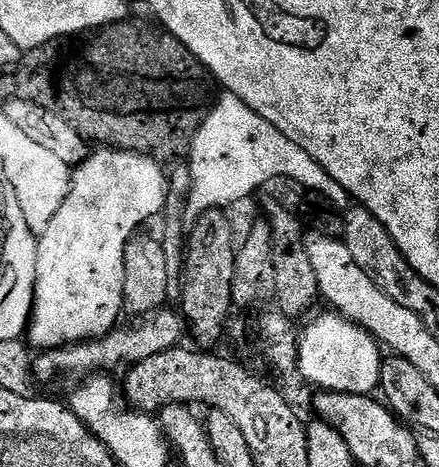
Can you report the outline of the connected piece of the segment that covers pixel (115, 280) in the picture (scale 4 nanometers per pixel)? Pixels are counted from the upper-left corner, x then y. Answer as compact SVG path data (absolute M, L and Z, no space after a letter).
M100 148L97 150L100 151L97 154L96 151L89 153L88 157L72 170L72 187L70 192L66 196L66 200L62 200L62 208L58 208L58 212L54 212L54 220L50 220L46 232L39 235L38 238L36 248L36 295L32 301L32 317L28 323L26 338L33 347L36 345L37 351L40 352L71 348L81 342L101 338L103 334L108 334L112 329L116 328L117 324L121 321L124 309L122 284L124 283L124 249L128 239L143 227L140 226L143 222L150 221L155 214L157 217L164 209L164 201L167 198L168 192L168 179L165 167L157 159L150 158L147 154L136 154L133 150L117 150L115 148Z

